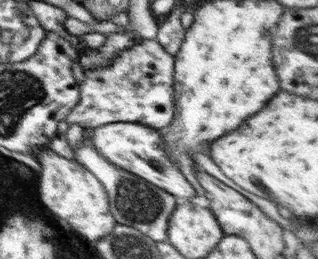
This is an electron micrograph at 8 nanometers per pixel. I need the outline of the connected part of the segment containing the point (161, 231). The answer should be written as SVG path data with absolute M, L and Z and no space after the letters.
M92 127L84 128L84 141L82 146L76 150L75 158L88 169L106 189L109 197L110 213L114 216L116 223L133 227L141 231L154 242L167 242L167 229L170 216L176 209L176 196L144 182L140 177L126 172L121 167L110 163L102 157L91 144Z

